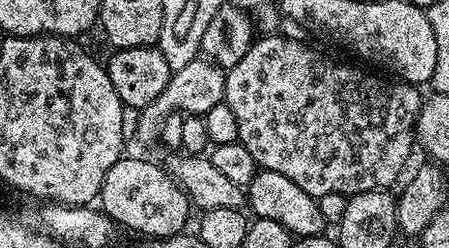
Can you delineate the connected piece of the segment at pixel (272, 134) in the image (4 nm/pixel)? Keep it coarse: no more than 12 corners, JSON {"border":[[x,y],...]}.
{"border":[[284,34],[225,74],[254,166],[390,188],[423,93]]}

